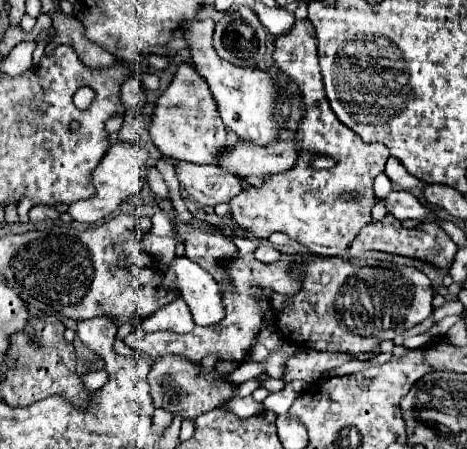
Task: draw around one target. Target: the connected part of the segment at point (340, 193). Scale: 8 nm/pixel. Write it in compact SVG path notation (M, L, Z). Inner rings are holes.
M297 19L287 33L275 39L273 61L289 81L295 81L305 105L305 117L299 121L293 139L303 153L299 153L295 169L289 169L289 173L267 175L261 187L245 185L245 189L229 201L231 215L235 223L259 239L281 231L315 255L341 255L357 233L371 223L371 209L375 205L373 181L385 169L385 161L389 159L387 147L383 143L365 143L331 113L317 63L317 37L309 19ZM315 157L331 157L335 165L331 169L315 169L311 167Z

